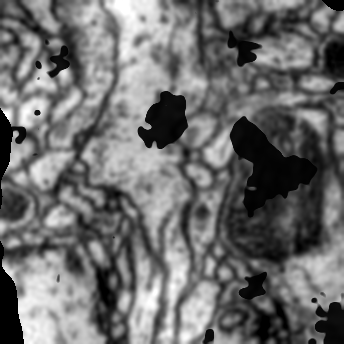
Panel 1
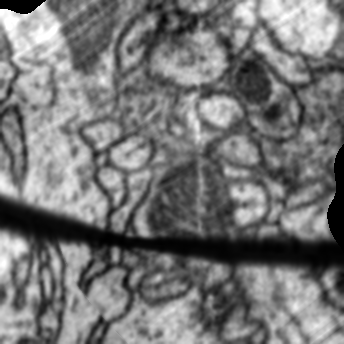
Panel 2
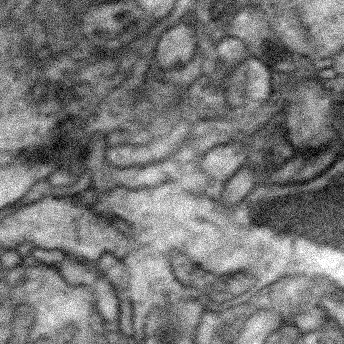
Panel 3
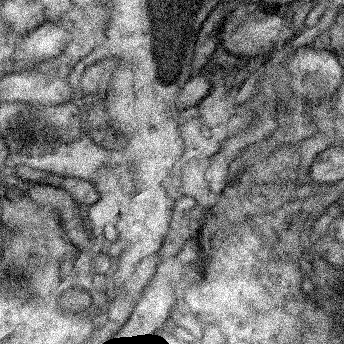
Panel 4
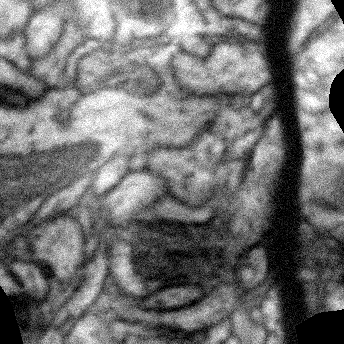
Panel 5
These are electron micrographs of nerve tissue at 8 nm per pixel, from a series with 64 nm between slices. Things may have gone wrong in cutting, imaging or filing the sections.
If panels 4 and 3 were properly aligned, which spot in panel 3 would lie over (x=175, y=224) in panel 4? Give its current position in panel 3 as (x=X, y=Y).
(x=59, y=190)

